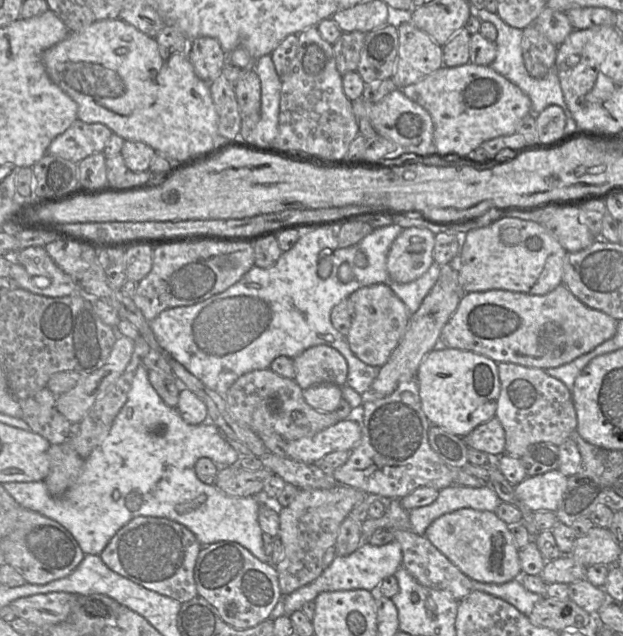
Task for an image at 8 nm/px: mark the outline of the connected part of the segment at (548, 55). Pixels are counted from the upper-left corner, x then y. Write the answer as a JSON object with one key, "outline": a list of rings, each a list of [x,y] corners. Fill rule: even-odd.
{"outline":[[[536,24],[523,29],[521,48],[525,68],[530,76],[544,78],[555,65],[558,47],[545,37]]]}

